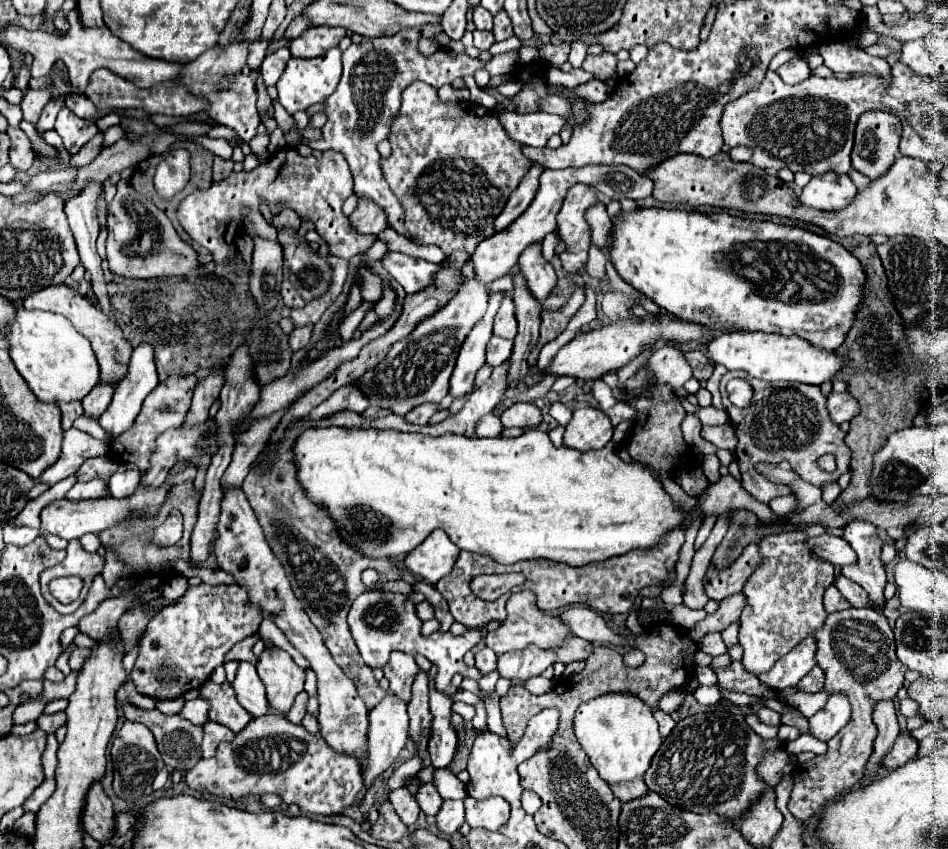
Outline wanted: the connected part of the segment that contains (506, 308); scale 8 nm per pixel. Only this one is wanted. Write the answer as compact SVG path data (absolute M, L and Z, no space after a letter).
M504 297L494 319L494 335L504 339L514 339L516 333L518 333L518 325L514 317L514 303L512 303L512 297Z

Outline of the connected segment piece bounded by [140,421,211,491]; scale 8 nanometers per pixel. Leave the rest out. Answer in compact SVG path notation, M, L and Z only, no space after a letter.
M204 421L204 425L176 427L160 435L156 441L156 449L150 457L150 467L144 471L140 485L146 489L160 485L177 461L186 460L194 463L194 467L198 469L198 477L194 485L196 491L202 491L204 475L210 465L211 455L208 451L198 449L198 443L208 431L210 431L210 421Z

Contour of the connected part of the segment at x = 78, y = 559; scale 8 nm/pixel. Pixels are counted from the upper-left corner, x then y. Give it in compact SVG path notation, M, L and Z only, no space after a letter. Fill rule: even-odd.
M76 539L70 541L70 543L68 543L68 549L66 549L66 559L64 559L62 563L58 563L56 567L46 569L46 571L40 575L40 587L42 587L44 599L46 599L52 607L56 607L58 613L74 613L74 611L82 605L84 597L88 595L88 589L90 589L94 577L102 575L102 567L104 567L104 557L98 557L96 553L86 553ZM66 575L78 575L78 577L84 579L84 589L82 589L80 599L74 601L74 603L70 603L70 605L58 603L58 601L50 595L50 591L48 591L48 583L50 583L54 577L66 577Z

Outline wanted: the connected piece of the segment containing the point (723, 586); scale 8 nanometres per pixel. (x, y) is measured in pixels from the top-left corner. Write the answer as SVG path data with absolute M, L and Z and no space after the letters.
M750 543L730 567L718 569L710 565L704 575L704 593L708 595L708 599L714 599L718 603L734 593L740 593L746 579L752 575L758 563L760 563L758 545Z

